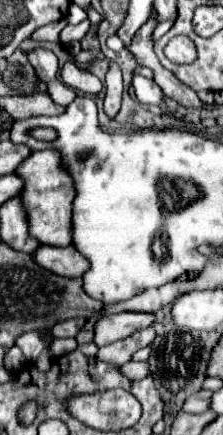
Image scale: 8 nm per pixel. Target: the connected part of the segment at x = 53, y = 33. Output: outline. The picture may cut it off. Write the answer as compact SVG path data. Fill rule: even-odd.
M58 20L54 24L48 24L46 28L40 28L32 38L36 40L50 40L50 42L58 42L58 34L60 30L66 26L66 20Z

